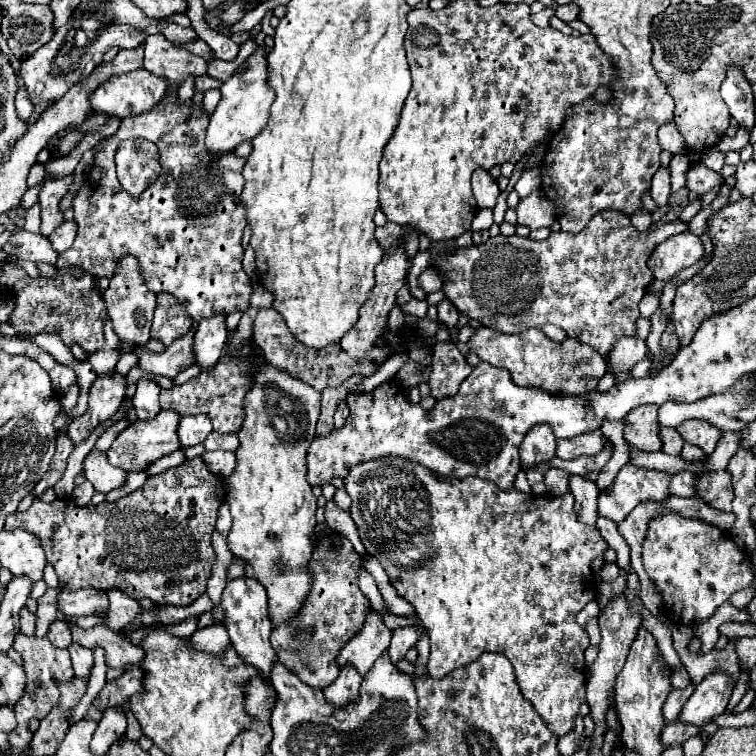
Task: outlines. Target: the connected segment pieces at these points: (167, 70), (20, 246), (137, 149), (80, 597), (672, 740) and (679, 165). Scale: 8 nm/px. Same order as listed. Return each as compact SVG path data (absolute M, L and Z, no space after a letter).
M161 33L149 37L143 47L145 47L145 69L169 79L167 93L173 89L175 83L181 85L187 75L205 73L209 65L205 57L193 55L189 49L175 47Z
M19 231L15 233L3 251L23 259L23 261L33 261L33 263L49 263L55 265L57 261L57 251L51 247L51 241L43 235L29 233L29 231Z
M147 139L121 141L115 153L119 183L129 195L143 193L161 173L159 151Z
M85 587L79 591L59 591L57 609L65 613L65 617L85 617L93 615L97 609L107 609L109 599L105 591L97 591L93 587Z
M679 719L671 721L665 725L663 733L661 733L661 741L665 747L673 747L673 745L679 745L679 743L685 743L689 737L693 735L699 735L701 729L695 727L695 725L685 725L681 723Z
M675 155L671 165L669 165L669 171L671 171L671 191L677 193L679 189L685 187L685 171L689 169L691 161L687 155Z

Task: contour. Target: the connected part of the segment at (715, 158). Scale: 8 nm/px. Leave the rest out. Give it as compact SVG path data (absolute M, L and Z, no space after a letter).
M714 146L702 153L700 162L721 174L721 170L725 165L725 155L719 151L717 146Z

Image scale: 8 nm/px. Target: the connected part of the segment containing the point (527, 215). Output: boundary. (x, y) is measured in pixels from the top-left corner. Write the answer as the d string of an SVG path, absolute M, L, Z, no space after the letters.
M531 193L527 197L521 199L521 203L517 205L517 221L519 225L533 229L539 227L551 227L557 211L553 201L549 201L543 193Z

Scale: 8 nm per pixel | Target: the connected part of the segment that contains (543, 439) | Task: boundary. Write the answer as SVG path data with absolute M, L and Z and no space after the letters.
M537 425L537 429L531 429L521 443L521 465L523 469L533 469L539 463L545 463L555 457L555 437L549 425Z

